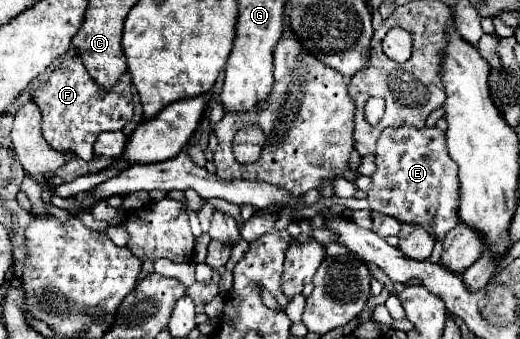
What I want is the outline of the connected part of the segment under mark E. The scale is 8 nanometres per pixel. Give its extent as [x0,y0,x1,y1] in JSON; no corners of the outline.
[367,127,459,241]

